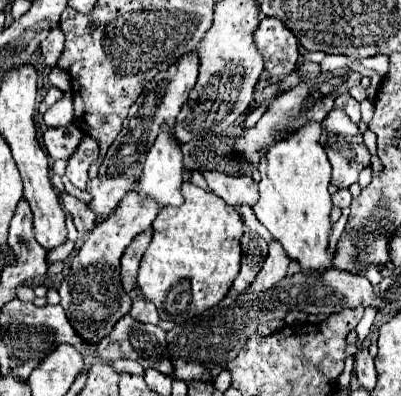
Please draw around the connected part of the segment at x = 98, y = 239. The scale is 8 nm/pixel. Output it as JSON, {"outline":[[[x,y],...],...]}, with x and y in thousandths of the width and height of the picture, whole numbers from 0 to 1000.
{"outline":[[[327,482],[322,497],[312,497],[312,508],[302,508],[302,518],[287,528],[287,538],[247,558],[247,568],[207,609],[192,649],[182,649],[172,689],[147,720],[147,745],[152,775],[162,780],[177,826],[212,866],[242,871],[282,836],[287,816],[322,790],[327,755],[297,715],[297,654],[332,598],[377,573],[392,538],[392,518],[352,518],[342,482]]]}

